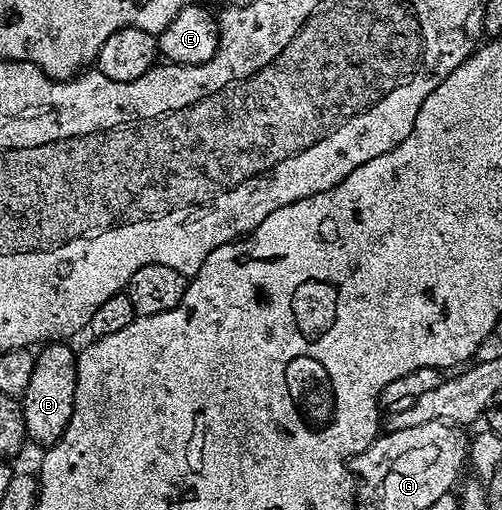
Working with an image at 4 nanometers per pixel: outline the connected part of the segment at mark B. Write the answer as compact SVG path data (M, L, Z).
M51 340L37 351L32 368L32 380L28 380L28 388L20 399L27 439L31 443L39 442L42 448L57 444L60 436L64 436L68 428L68 420L72 420L78 364L75 351L70 351L66 346L69 345L65 341Z

